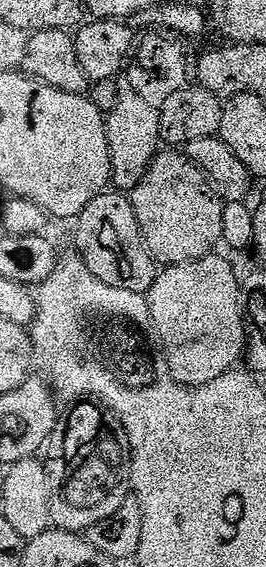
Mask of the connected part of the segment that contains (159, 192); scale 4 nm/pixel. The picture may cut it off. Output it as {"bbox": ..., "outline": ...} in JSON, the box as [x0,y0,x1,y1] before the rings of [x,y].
{"bbox":[130,151,225,266],"outline":[[[164,151],[157,155],[142,183],[131,190],[130,200],[146,247],[161,266],[197,261],[221,244],[225,202],[216,196],[204,173],[183,152]]]}

